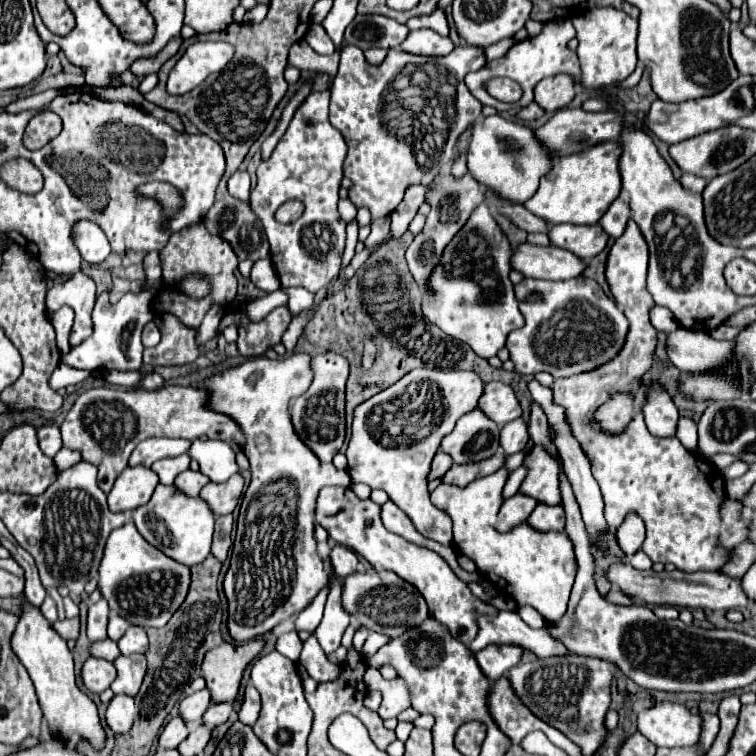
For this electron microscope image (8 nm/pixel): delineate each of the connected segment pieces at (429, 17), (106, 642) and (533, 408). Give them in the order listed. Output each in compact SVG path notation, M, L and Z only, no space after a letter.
M436 8L432 14L426 14L426 16L414 16L406 22L406 26L410 30L418 30L418 28L432 28L436 30L438 34L442 36L448 36L448 22L446 22L446 16L440 8Z
M110 638L90 642L88 652L90 652L90 656L94 656L94 658L104 658L104 660L108 660L108 662L112 662L112 660L120 654L120 650L118 650L116 642L112 642Z
M530 402L530 418L528 418L528 432L534 444L548 444L548 450L556 450L548 438L548 418L538 402Z

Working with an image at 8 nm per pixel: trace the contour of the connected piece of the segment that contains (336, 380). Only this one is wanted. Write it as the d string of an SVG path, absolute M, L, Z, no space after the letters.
M326 352L322 356L314 356L310 368L314 372L312 384L302 396L292 400L290 420L298 438L318 456L318 460L332 462L332 456L344 444L344 386L348 378L348 364L344 356Z

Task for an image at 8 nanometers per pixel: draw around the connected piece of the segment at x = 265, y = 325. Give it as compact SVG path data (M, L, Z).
M274 308L260 324L242 324L238 350L242 356L252 358L264 354L270 346L282 340L282 334L288 330L292 314L288 308Z

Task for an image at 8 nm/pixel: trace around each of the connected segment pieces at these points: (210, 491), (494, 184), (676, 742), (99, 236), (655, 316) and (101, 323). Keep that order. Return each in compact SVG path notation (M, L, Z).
M234 474L228 482L224 484L214 484L214 482L208 482L202 492L200 492L200 498L210 506L212 514L214 516L222 516L222 514L230 514L236 504L238 504L238 498L242 494L242 488L244 488L244 480L240 474Z
M498 114L474 124L474 132L468 146L468 170L480 184L494 190L502 198L524 204L536 192L540 176L544 176L550 166L552 160L546 148L536 142L534 132L528 126L518 124L514 120L506 120Z
M660 702L652 706L650 710L644 710L638 716L638 732L646 736L654 746L658 748L682 748L682 746L694 746L700 740L702 734L702 716L692 714L686 706L674 704L674 702Z
M82 220L74 226L74 242L82 254L82 260L88 264L102 264L112 252L104 232L88 220Z
M654 306L650 310L650 318L652 318L652 326L658 330L658 332L664 332L666 336L672 334L674 330L678 330L678 322L674 320L674 316L662 308L662 306Z
M140 292L140 294L126 294L120 302L110 304L108 294L100 294L96 298L94 312L92 312L94 334L90 338L104 340L104 346L82 344L82 346L72 348L62 360L66 360L66 364L72 364L76 368L104 368L104 370L120 370L120 372L138 370L142 366L142 352L144 352L140 334L142 334L144 324L154 318L150 300L152 300L150 292Z

